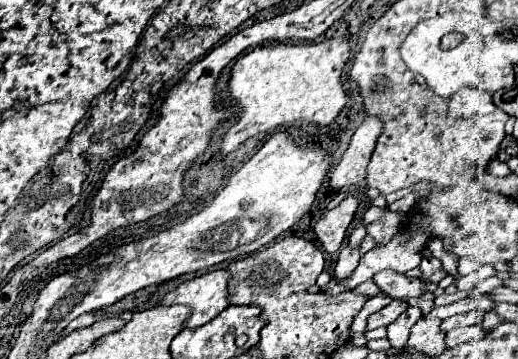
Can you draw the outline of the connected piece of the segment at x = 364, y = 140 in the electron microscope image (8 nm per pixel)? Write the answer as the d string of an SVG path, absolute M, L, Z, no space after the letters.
M366 117L350 139L346 153L330 173L330 189L348 189L350 185L364 183L366 165L374 151L376 139L382 133L382 121L378 117Z

